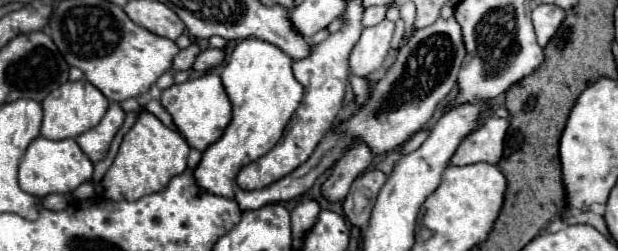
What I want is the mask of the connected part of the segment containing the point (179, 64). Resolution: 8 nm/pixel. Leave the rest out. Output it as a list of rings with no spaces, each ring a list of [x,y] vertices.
[[[190,44],[188,48],[180,50],[174,58],[174,70],[190,70],[190,66],[192,66],[194,58],[198,56],[198,52],[200,52],[198,44]]]

